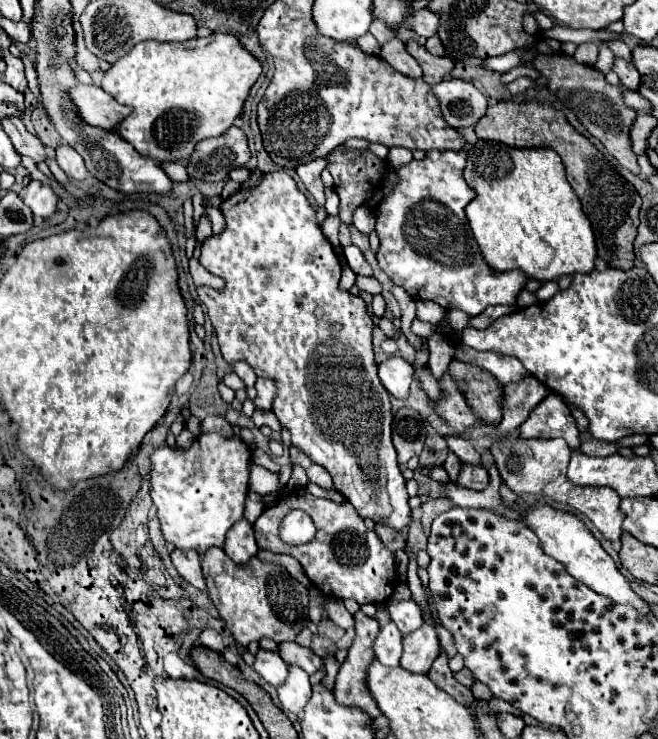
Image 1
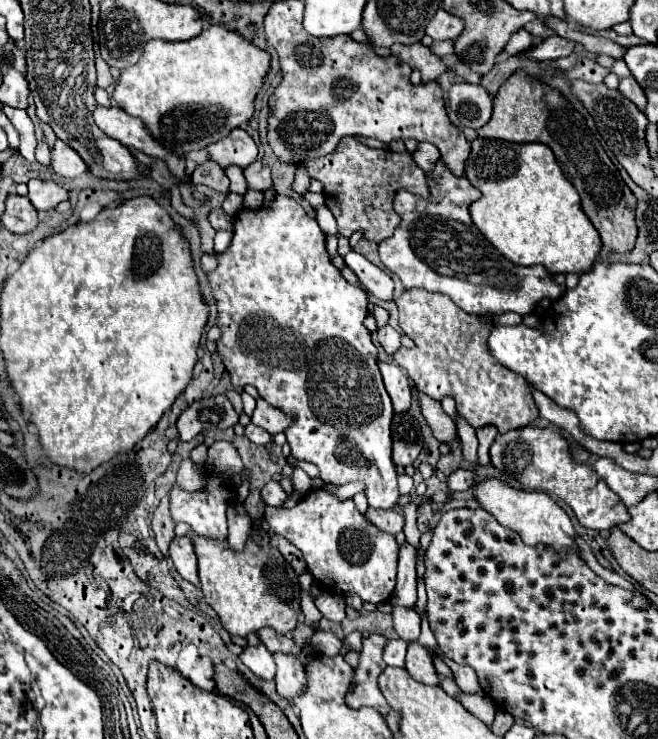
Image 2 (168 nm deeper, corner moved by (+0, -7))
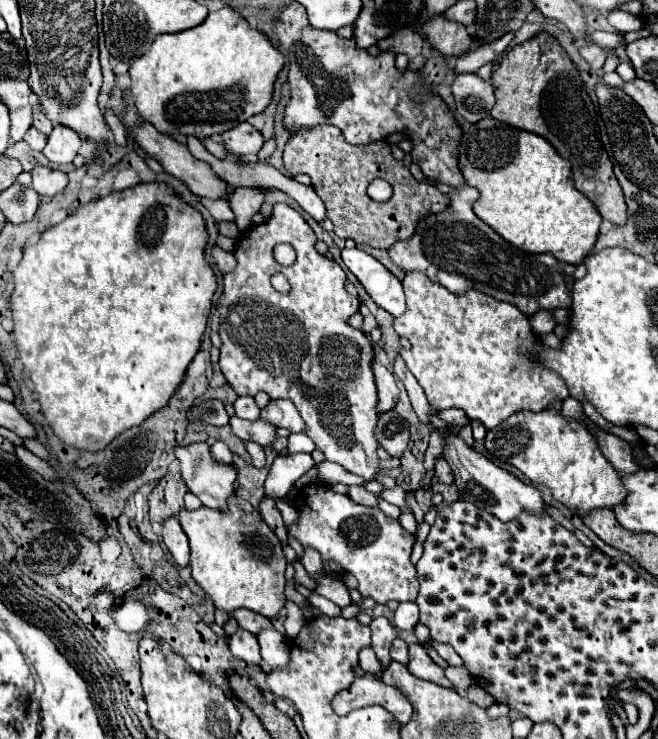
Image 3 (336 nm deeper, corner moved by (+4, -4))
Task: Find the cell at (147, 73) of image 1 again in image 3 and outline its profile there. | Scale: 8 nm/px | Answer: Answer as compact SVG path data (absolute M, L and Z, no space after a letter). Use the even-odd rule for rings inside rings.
M226 5L218 11L212 11L204 23L188 31L156 37L150 51L136 59L130 67L130 93L140 117L152 123L160 133L182 133L206 139L236 127L252 115L262 113L272 101L274 83L282 69L284 55L270 43L270 39L260 29L252 29L236 9Z

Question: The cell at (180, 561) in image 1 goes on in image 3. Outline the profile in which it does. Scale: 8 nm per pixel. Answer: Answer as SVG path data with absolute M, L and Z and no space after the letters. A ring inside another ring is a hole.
M168 519L168 523L164 523L162 539L164 539L168 551L172 553L174 561L180 567L186 567L190 563L190 547L188 547L188 537L182 531L178 519Z

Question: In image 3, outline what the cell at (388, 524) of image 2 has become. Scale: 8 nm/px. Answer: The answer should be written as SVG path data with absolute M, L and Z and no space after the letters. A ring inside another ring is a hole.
M350 485L348 487L348 495L352 497L352 501L356 503L362 503L362 505L368 505L368 507L376 507L378 501L376 501L376 495L366 491L366 487L360 487L360 485Z

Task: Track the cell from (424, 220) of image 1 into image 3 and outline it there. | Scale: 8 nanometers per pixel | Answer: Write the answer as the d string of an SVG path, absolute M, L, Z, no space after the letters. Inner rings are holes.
M460 187L450 195L452 201L446 211L426 217L412 239L388 249L390 259L404 271L422 271L430 281L444 285L452 293L464 293L472 285L494 299L516 305L526 315L534 315L540 309L570 309L574 281L564 275L562 263L550 253L522 253L522 249L506 243L472 211L476 197L476 189Z

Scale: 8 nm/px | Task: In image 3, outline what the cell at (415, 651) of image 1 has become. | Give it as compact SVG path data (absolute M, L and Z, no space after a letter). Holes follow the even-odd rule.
M420 643L410 645L408 669L410 669L416 677L420 677L420 679L424 679L424 681L432 681L432 683L442 685L442 687L454 687L454 685L446 679L444 669L438 667L438 665L430 659L430 655L426 653L426 647L420 645Z

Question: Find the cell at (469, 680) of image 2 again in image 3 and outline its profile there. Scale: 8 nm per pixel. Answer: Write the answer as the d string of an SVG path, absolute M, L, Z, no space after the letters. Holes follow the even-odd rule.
M434 643L434 649L448 661L448 665L452 665L452 667L462 667L462 659L460 659L458 653L456 653L452 647L448 647L446 643Z

